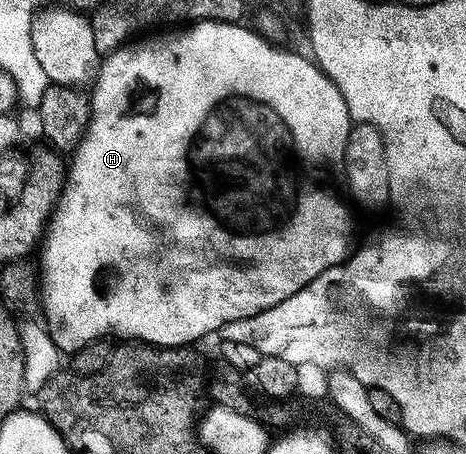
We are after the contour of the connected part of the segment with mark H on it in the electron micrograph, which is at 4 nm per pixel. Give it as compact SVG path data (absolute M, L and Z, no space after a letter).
M195 22L195 23L192 23L192 24L189 24L189 25L186 25L186 26L185 26L185 27L184 27L184 29L182 29L182 30L185 30L185 31L183 31L183 32L182 32L182 34L165 34L165 33L169 33L169 32L161 32L161 33L158 33L158 34L161 34L161 35L159 35L159 36L158 36L158 38L145 38L145 39L143 39L143 40L142 40L142 42L137 42L137 41L138 41L138 40L133 40L133 41L130 41L130 42L129 42L129 43L128 43L128 44L126 44L126 45L123 45L123 46L121 46L121 47L119 47L119 49L117 49L117 50L115 50L115 51L113 51L113 53L112 53L112 54L107 54L107 55L104 55L104 58L103 58L103 61L102 61L102 62L101 62L101 63L100 63L100 66L99 66L99 69L98 69L98 71L97 71L97 77L96 77L96 79L95 79L95 81L94 81L94 82L93 82L93 83L92 83L92 86L91 86L91 91L92 91L92 90L93 90L93 94L92 94L92 93L91 93L91 105L90 105L90 107L89 107L89 127L88 127L88 128L87 128L87 132L86 132L86 133L85 133L85 139L84 139L84 140L82 140L82 142L81 142L81 143L80 143L80 145L78 145L78 146L77 146L77 149L76 149L76 150L75 150L75 151L74 151L74 152L73 152L73 153L72 153L72 156L71 156L71 158L73 158L73 163L72 163L72 162L71 162L71 161L70 161L70 162L69 162L69 163L68 163L68 166L67 166L67 177L66 177L66 179L65 179L65 185L64 185L64 186L62 186L62 187L61 187L61 196L60 196L60 198L58 198L58 200L57 200L57 209L56 209L56 210L54 210L54 212L53 212L53 216L52 216L52 219L51 219L51 221L50 221L50 223L49 223L49 225L48 225L48 227L47 227L47 233L46 233L46 234L45 234L45 235L44 235L44 238L43 238L43 241L42 241L42 242L41 242L41 243L40 243L40 246L39 246L39 255L40 255L40 254L41 254L41 266L40 266L40 262L39 262L39 297L40 297L40 299L41 299L41 304L42 304L42 307L43 307L43 322L44 322L44 325L45 325L45 326L46 326L46 327L47 327L47 329L48 329L48 331L49 331L49 334L50 334L50 335L51 335L51 336L52 336L52 338L53 338L53 343L55 343L55 345L57 345L57 349L58 349L58 350L60 350L60 351L62 351L62 352L68 352L68 350L81 350L81 349L83 349L83 348L84 348L84 346L85 346L85 345L87 345L87 344L88 344L88 342L93 342L93 341L95 341L95 340L96 340L96 338L105 338L105 337L107 337L107 336L108 336L108 334L117 334L117 333L121 333L121 334L122 334L122 336L123 336L123 337L125 337L125 338L122 338L122 339L125 339L125 340L136 340L136 341L138 341L138 342L140 342L140 343L142 343L142 344L148 344L148 345L151 345L151 346L160 346L160 347L162 347L162 348L185 348L185 347L188 347L188 346L189 346L189 345L190 345L190 344L197 344L197 343L193 343L193 342L197 342L197 341L199 341L199 340L200 340L200 338L205 338L205 337L207 337L207 336L208 336L208 334L214 334L214 335L216 335L216 334L217 334L217 333L218 333L218 332L219 332L219 331L220 331L220 330L222 330L222 328L224 328L224 326L226 326L226 325L227 325L227 324L231 324L231 320L243 320L243 319L244 319L244 318L246 318L246 317L247 317L247 316L255 316L255 315L256 315L256 314L258 314L258 313L259 313L259 312L263 312L263 311L264 311L264 310L266 310L266 309L267 309L267 308L275 308L275 304L279 304L279 303L280 303L280 302L282 302L282 301L283 301L283 300L287 300L287 296L295 296L295 292L299 292L299 288L303 288L303 287L304 287L304 286L306 286L306 285L307 285L307 284L311 284L311 280L315 280L315 276L319 276L319 275L320 275L320 274L322 274L322 273L323 273L323 272L327 272L327 268L335 268L335 267L336 267L336 266L338 266L338 264L340 264L340 262L344 262L344 261L345 261L345 259L346 259L346 258L348 258L348 257L349 257L349 255L350 255L350 253L351 253L351 245L350 245L350 246L349 246L349 237L351 237L351 236L352 236L352 234L353 234L353 222L352 222L352 220L351 220L351 219L349 219L349 210L350 210L350 207L349 207L349 206L348 206L348 205L346 205L346 206L347 206L347 207L345 207L345 206L344 206L344 204L343 204L343 203L341 203L341 202L340 202L340 200L339 200L339 199L337 199L337 198L336 198L336 196L335 196L335 195L333 195L333 194L324 194L324 192L323 192L323 191L321 191L321 190L317 190L317 191L315 191L315 192L314 192L314 194L313 194L313 195L311 195L311 196L310 196L310 198L309 198L309 199L307 199L307 200L306 200L306 202L305 202L305 162L306 162L306 164L307 164L307 165L309 165L309 166L325 166L325 165L329 165L329 166L333 166L333 165L335 165L335 164L336 164L336 162L337 162L337 165L338 165L338 164L341 164L341 163L344 163L344 160L345 160L345 145L346 145L346 144L347 144L347 136L348 136L348 135L349 135L349 128L350 128L350 125L351 125L351 119L350 119L350 117L349 117L349 109L348 109L348 108L347 108L347 104L346 104L346 103L345 103L345 101L344 101L344 100L343 100L343 96L342 96L342 95L341 95L341 93L340 93L340 92L339 92L339 88L338 88L338 87L337 87L337 86L336 86L336 85L335 85L335 84L334 84L334 83L333 83L333 81L331 81L331 79L330 79L330 78L329 78L329 77L328 77L328 76L326 76L326 75L325 75L325 74L324 74L324 73L323 73L323 71L322 71L322 70L321 70L321 67L320 67L320 66L318 66L318 65L317 65L317 63L316 63L316 62L314 62L314 61L313 61L313 59L312 59L312 57L309 57L309 56L306 56L306 55L305 55L305 58L304 58L304 56L303 56L303 55L301 55L301 54L292 54L292 52L291 52L291 51L289 51L289 50L280 50L280 48L279 48L279 47L277 47L277 44L274 44L274 43L273 43L273 42L272 42L272 41L270 41L270 39L268 39L268 38L266 38L266 37L264 37L264 36L262 36L262 35L261 35L261 34L260 34L260 33L258 33L258 31L257 31L257 30L256 30L256 29L253 29L253 30L254 30L254 31L253 31L253 30L248 30L248 28L247 28L247 27L245 27L245 24L238 24L238 23L235 23L235 22Z

